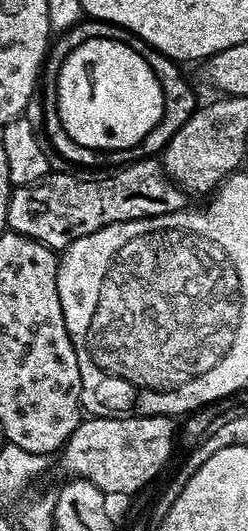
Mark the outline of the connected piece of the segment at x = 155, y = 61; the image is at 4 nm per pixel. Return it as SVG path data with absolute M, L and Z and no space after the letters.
M93 18L83 19L81 24L72 26L68 31L61 33L51 43L46 53L46 63L43 67L40 77L40 100L42 96L42 124L45 139L50 139L49 147L59 152L66 160L71 160L74 164L83 164L86 170L102 170L107 167L107 153L95 152L88 146L80 146L80 142L72 142L72 138L68 138L68 134L64 130L64 126L60 122L60 114L58 113L58 95L56 94L56 86L58 85L58 71L64 62L64 58L68 53L72 52L76 46L80 46L86 40L92 38L112 38L113 40L128 41L133 48L140 49L145 56L148 66L152 66L152 70L156 74L156 82L160 82L162 93L164 94L164 102L166 103L166 114L164 117L164 126L152 129L146 135L146 139L140 145L140 152L143 157L150 158L155 154L161 153L162 149L172 138L172 134L176 134L176 130L180 130L180 126L184 126L184 122L188 122L190 115L194 113L196 101L194 101L194 88L186 81L186 76L181 72L179 65L164 53L156 51L151 44L143 44L139 36L131 36L127 28L122 28L118 24L106 24L103 20L95 20Z

